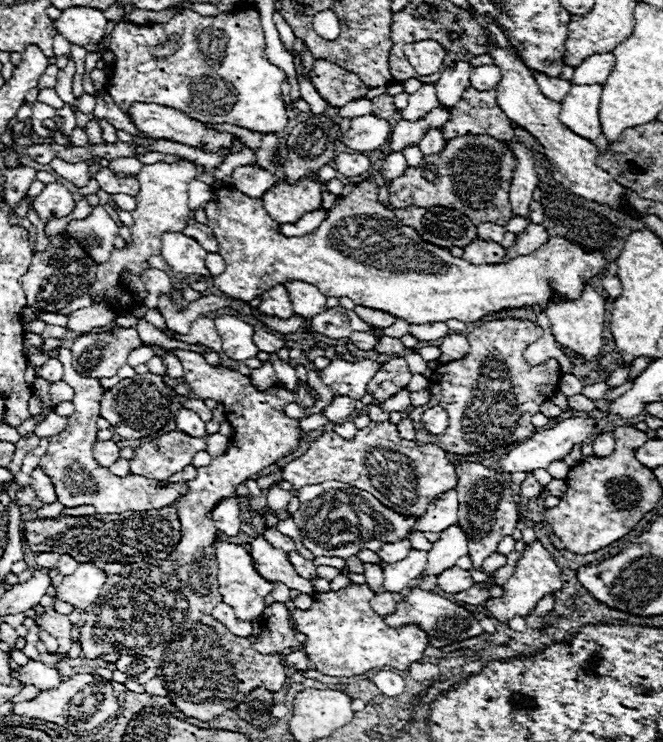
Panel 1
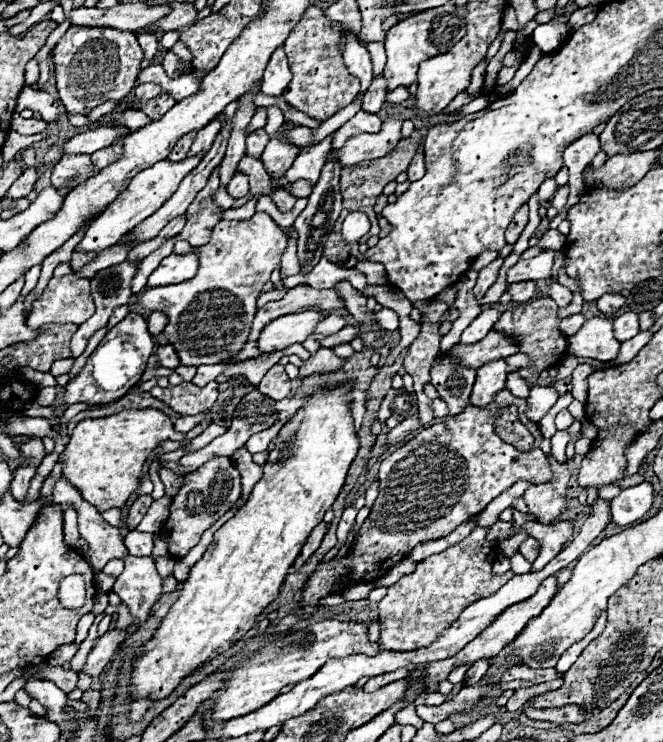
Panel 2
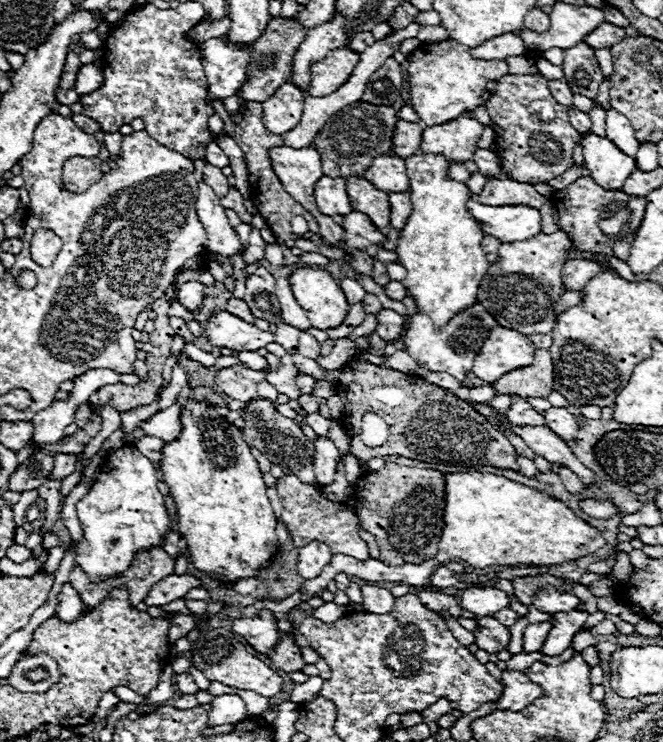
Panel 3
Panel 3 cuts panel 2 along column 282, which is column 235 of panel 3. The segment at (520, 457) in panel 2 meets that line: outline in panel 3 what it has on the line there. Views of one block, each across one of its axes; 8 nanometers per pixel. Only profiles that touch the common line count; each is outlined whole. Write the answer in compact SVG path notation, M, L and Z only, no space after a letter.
M262 608L254 618L236 618L234 632L244 636L246 642L256 648L260 654L270 654L274 644L278 642L278 626L274 612Z

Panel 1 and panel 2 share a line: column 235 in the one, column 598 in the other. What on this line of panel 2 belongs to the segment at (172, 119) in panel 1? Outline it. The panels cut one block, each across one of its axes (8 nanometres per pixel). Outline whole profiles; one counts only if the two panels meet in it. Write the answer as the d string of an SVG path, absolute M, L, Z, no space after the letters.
M594 132L578 138L574 144L570 144L564 150L564 166L570 170L570 182L568 182L570 196L568 196L566 208L578 204L582 192L586 190L584 180L582 180L582 172L598 152L600 152L600 142Z

